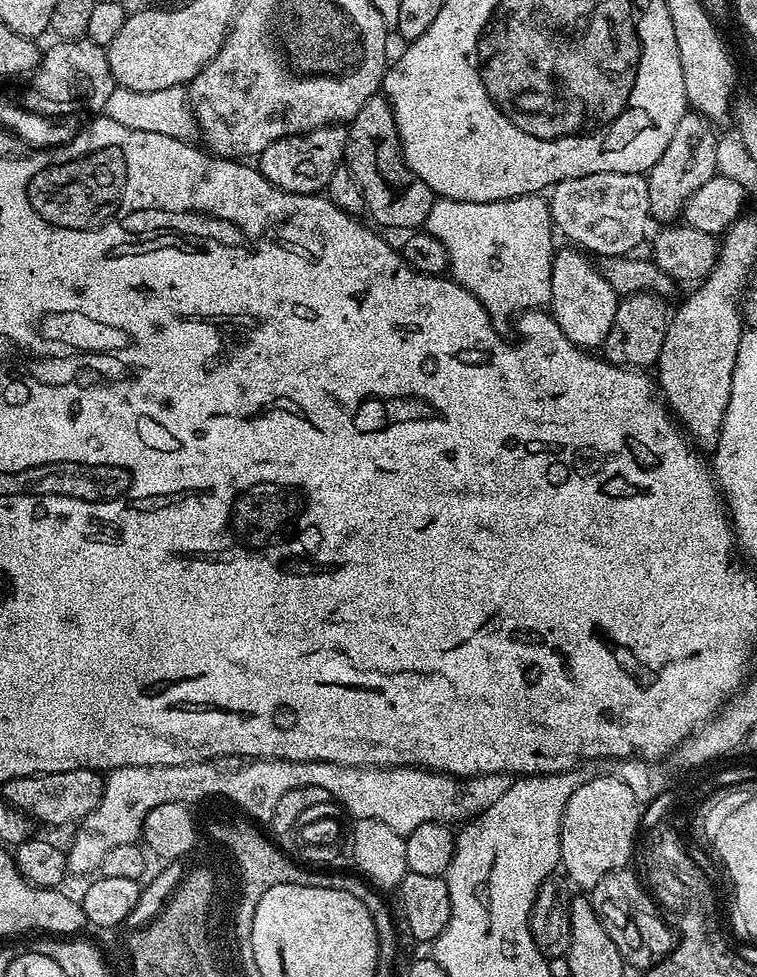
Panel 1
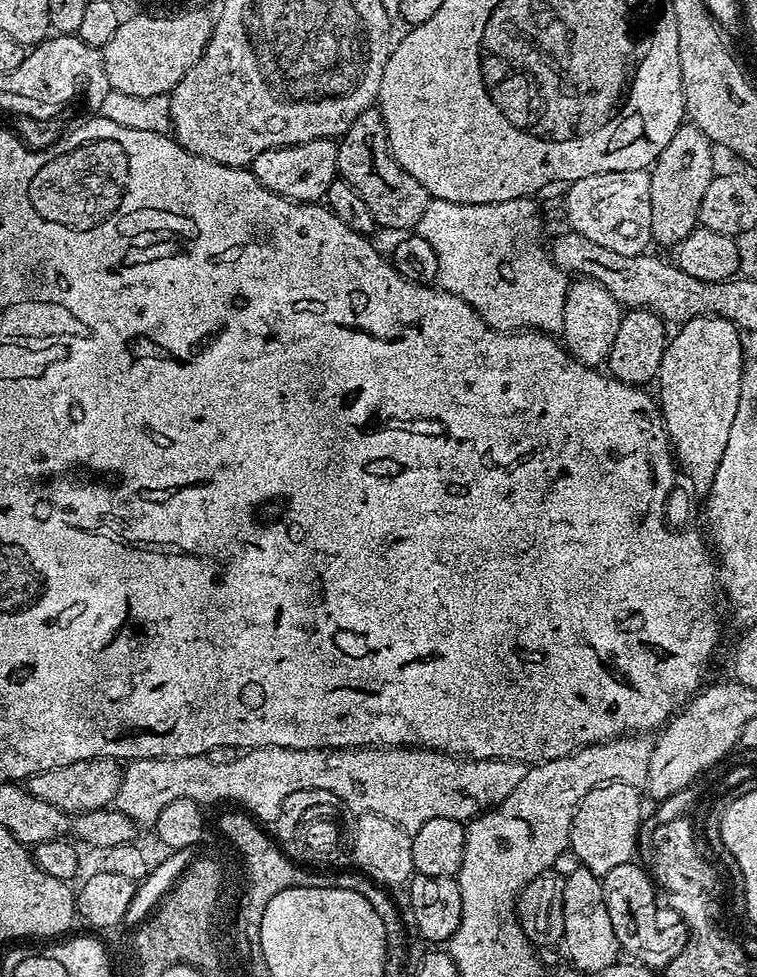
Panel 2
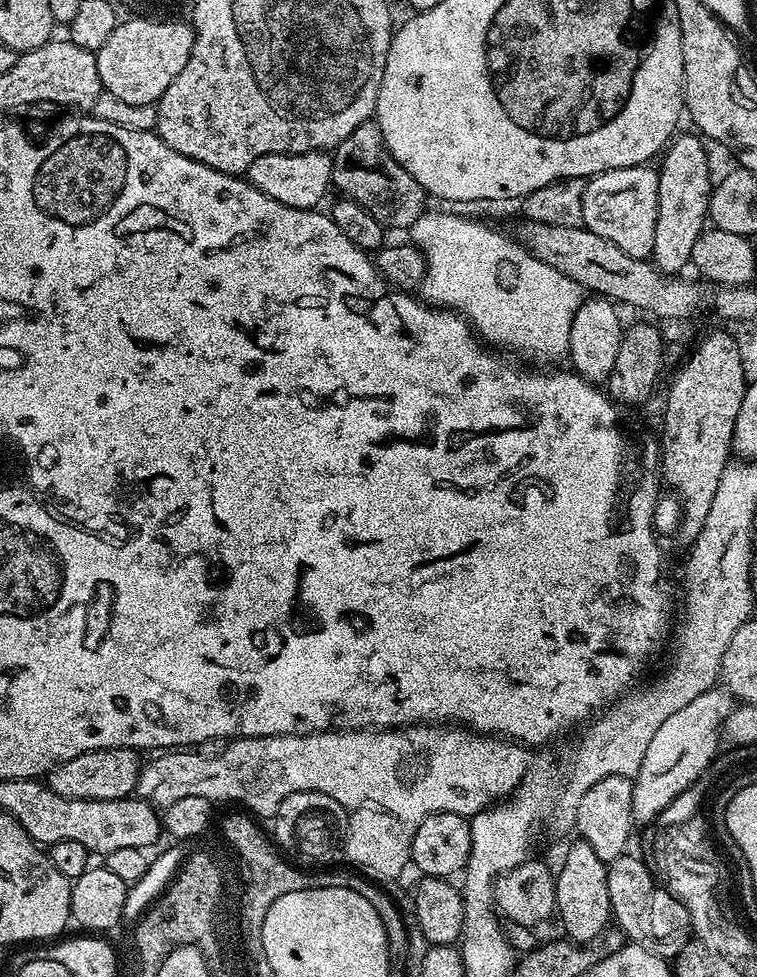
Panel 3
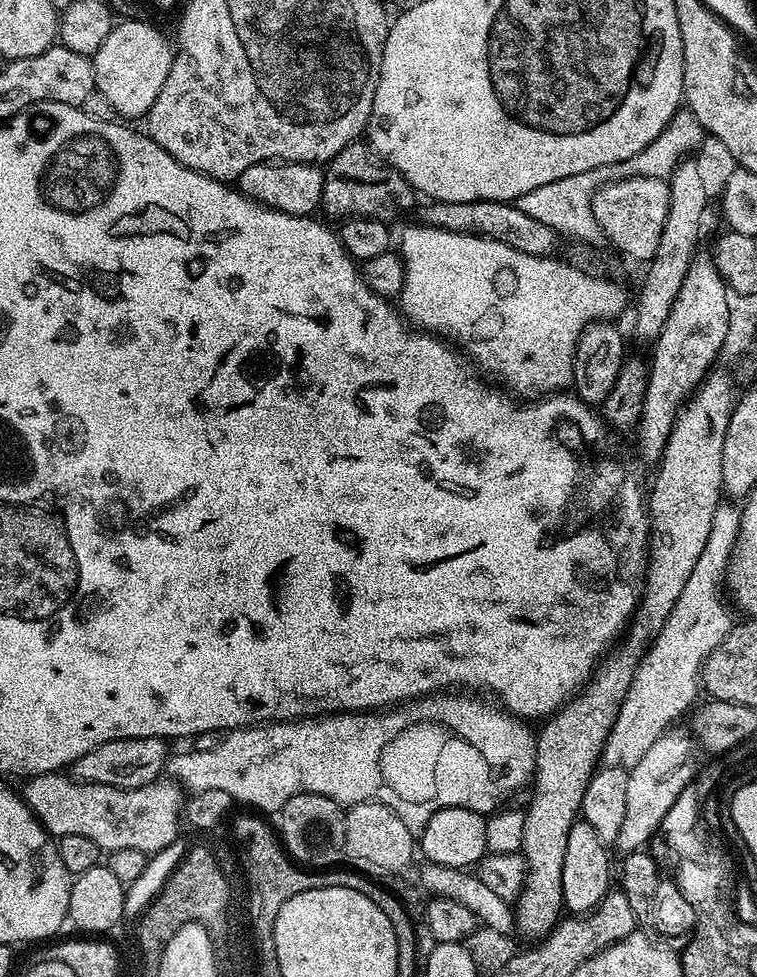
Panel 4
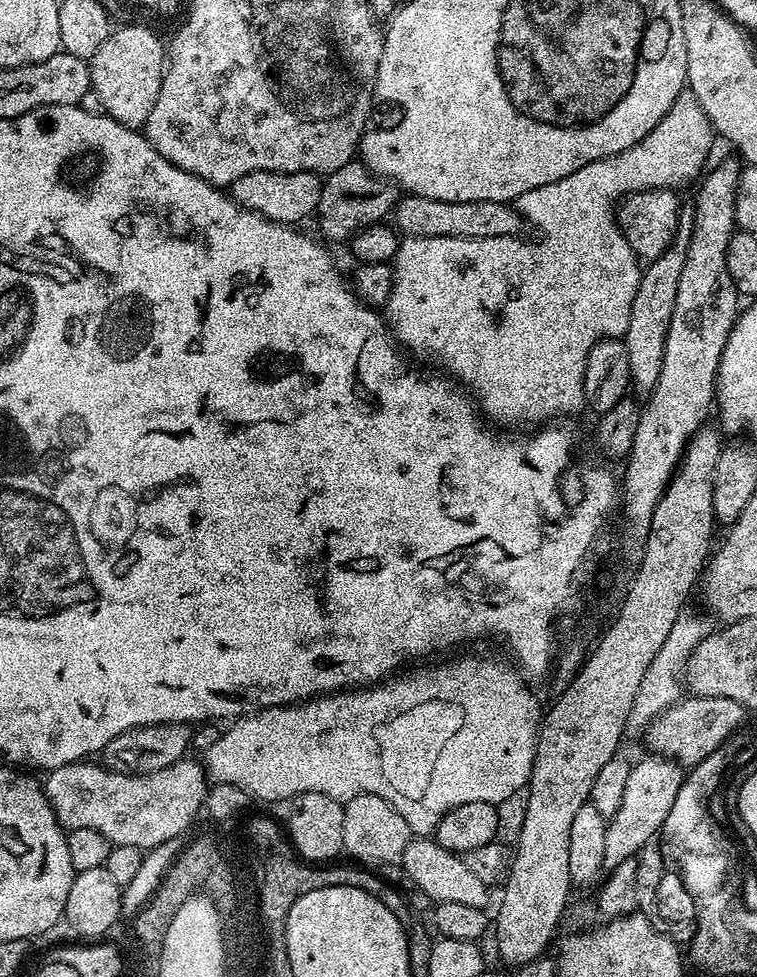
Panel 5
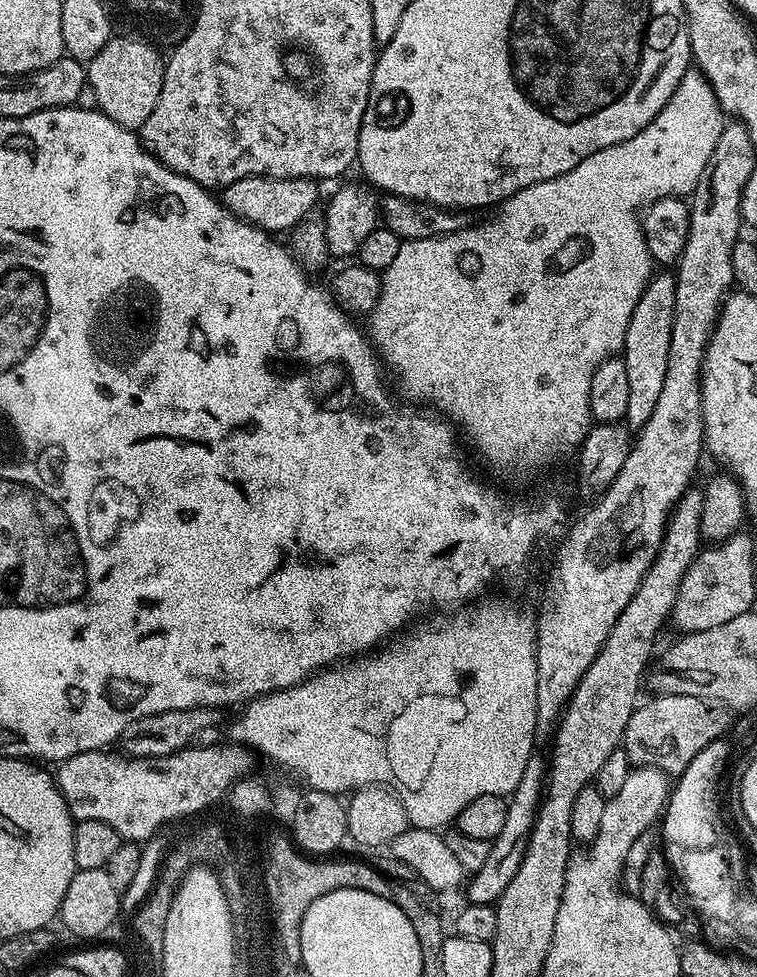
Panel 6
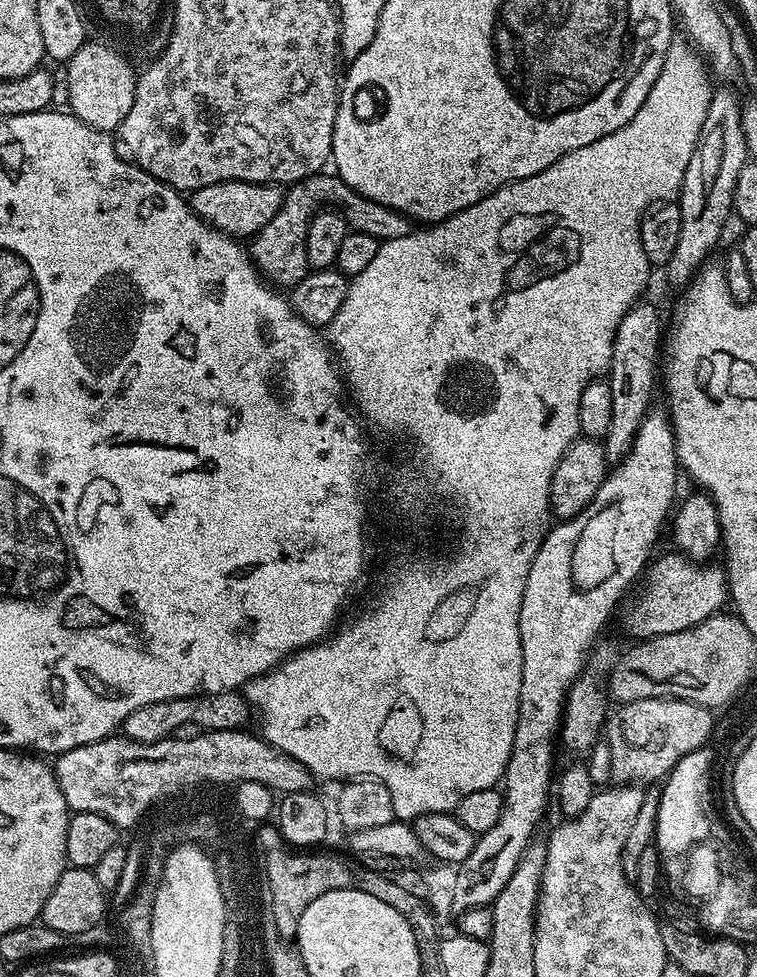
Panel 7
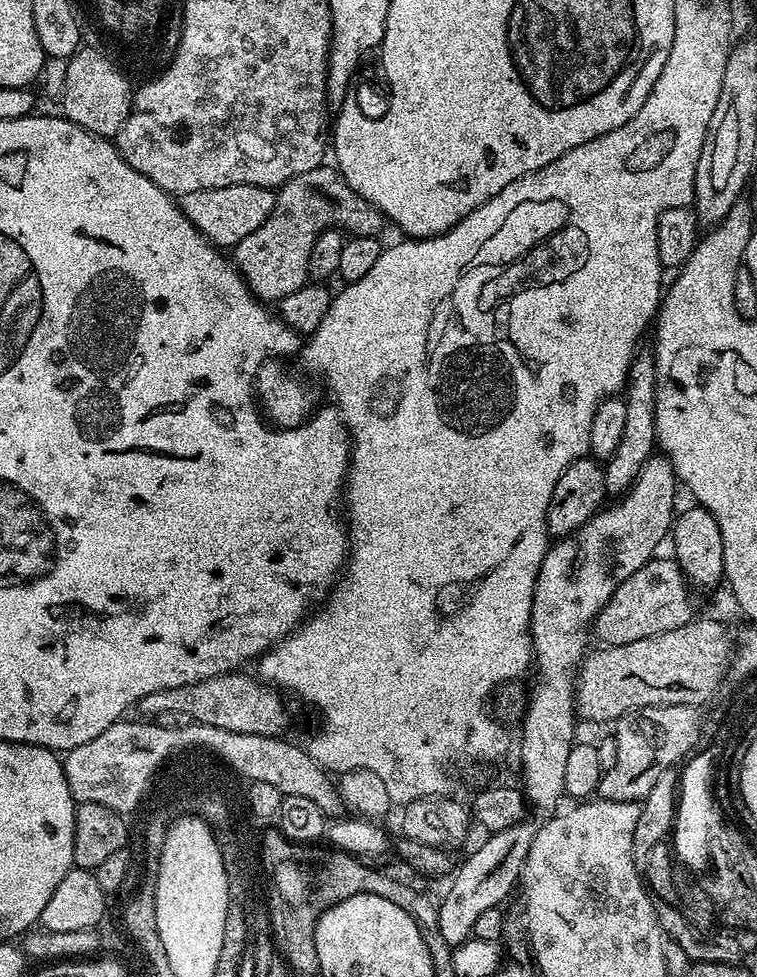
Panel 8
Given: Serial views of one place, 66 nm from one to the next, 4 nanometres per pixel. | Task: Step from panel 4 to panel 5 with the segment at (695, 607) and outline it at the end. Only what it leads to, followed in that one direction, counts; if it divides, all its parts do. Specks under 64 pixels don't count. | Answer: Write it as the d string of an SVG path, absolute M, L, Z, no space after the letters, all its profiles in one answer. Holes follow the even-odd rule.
M684 610L680 613L678 622L674 622L674 626L670 626L670 634L666 637L666 642L662 642L662 650L658 650L658 654L654 654L654 662L650 662L642 682L638 685L638 694L634 694L634 702L628 719L629 729L643 730L647 728L652 719L681 699L681 677L684 674L684 665L687 664L694 646L698 646L698 642L702 642L702 638L706 638L710 631L709 617L704 616Z

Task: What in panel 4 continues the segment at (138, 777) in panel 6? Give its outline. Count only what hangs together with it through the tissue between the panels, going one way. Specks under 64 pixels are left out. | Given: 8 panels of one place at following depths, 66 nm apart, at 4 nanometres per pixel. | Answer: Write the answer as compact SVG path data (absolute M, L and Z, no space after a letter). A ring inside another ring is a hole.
M63 771L47 772L27 777L23 781L22 795L26 806L53 838L66 834L78 834L81 838L90 838L90 842L94 842L105 853L114 850L142 850L155 854L164 847L170 846L181 835L182 809L186 799L182 788L180 793L178 785L160 783L153 782L141 788L115 788L101 784L84 784Z

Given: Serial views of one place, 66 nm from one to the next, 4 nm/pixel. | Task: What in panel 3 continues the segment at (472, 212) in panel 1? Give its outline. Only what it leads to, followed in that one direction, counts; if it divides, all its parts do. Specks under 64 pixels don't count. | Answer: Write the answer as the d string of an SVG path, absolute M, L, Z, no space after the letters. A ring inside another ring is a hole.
M425 210L419 218L410 227L410 240L418 246L418 250L422 250L422 254L426 258L426 274L424 280L420 284L418 292L421 297L429 305L438 308L447 308L454 312L459 312L469 324L472 325L477 336L485 345L491 346L496 350L503 350L505 353L521 352L528 360L537 360L537 365L552 366L555 360L565 359L568 356L568 343L570 342L570 330L572 323L576 317L576 311L580 309L581 304L586 299L586 289L576 281L572 281L568 276L560 274L558 270L554 270L551 266L543 264L540 260L536 260L530 253L523 249L519 241L513 237L508 242L486 242L486 230L476 230L474 226L474 218L466 216L439 216L436 212Z

